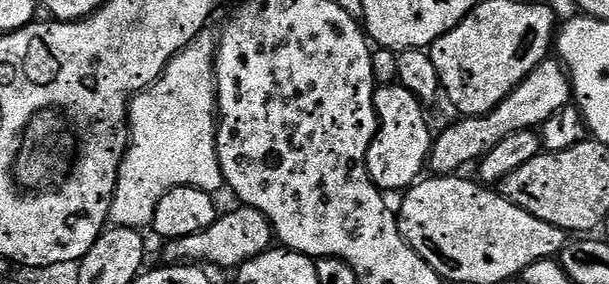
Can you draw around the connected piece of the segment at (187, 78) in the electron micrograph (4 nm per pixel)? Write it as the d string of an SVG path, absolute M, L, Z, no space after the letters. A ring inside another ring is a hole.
M207 28L201 30L198 35L182 49L176 57L166 66L166 70L162 73L162 77L157 78L154 83L143 90L142 93L134 95L130 99L130 146L126 150L124 160L120 164L120 172L116 180L116 192L112 200L112 208L110 209L110 222L114 226L123 226L124 228L132 228L133 230L145 231L147 228L153 227L154 217L156 216L156 204L160 204L160 200L172 188L180 188L181 186L191 186L197 190L202 190L206 194L217 195L218 189L223 189L222 169L220 168L220 160L218 159L218 124L216 121L216 111L218 108L218 78L214 74L214 55L216 53L216 34L213 29Z

